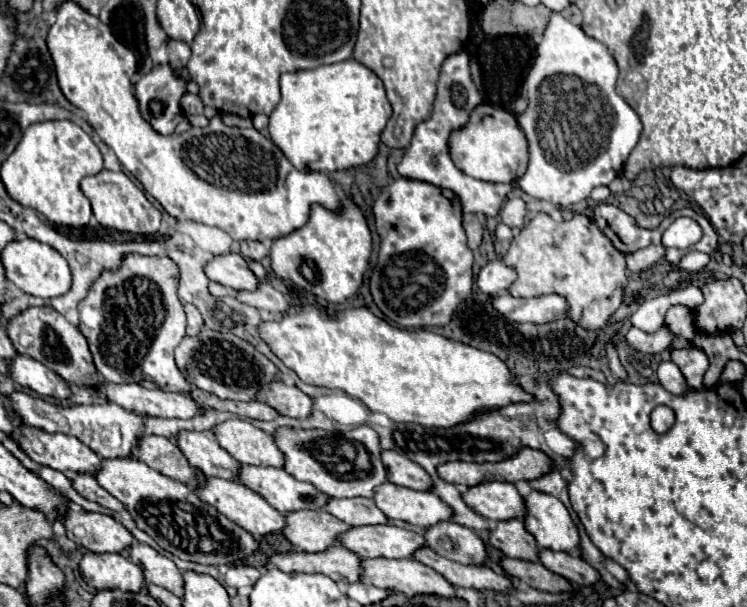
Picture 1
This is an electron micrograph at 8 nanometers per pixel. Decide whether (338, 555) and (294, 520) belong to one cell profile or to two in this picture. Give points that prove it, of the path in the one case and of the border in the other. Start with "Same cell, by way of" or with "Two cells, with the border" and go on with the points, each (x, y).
Two cells, with the border (292, 549), (304, 552), (323, 552), (324, 550), (326, 550), (326, 548), (337, 545)

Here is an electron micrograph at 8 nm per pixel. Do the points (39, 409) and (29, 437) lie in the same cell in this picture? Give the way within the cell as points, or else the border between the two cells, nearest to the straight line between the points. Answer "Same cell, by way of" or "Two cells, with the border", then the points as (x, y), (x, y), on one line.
Two cells, with the border (23, 423), (34, 428), (41, 428), (49, 433), (64, 433), (68, 436), (75, 436), (82, 444), (86, 444), (90, 450), (96, 452), (103, 459)

